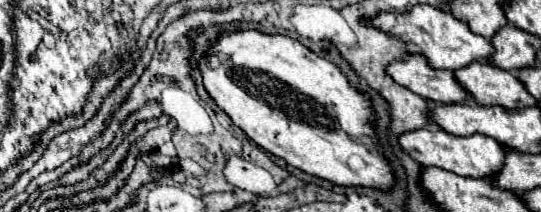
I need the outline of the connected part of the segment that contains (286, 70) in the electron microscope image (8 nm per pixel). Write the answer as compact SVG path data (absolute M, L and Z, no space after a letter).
M237 28L221 32L215 42L211 42L211 50L199 58L197 66L213 102L263 150L311 176L325 178L339 186L371 186L381 190L393 186L393 172L383 162L369 124L373 120L369 98L357 92L333 62L319 58L299 40L261 30Z

